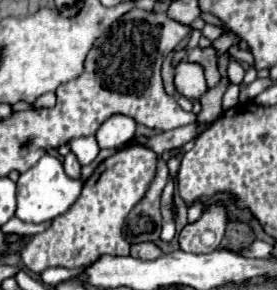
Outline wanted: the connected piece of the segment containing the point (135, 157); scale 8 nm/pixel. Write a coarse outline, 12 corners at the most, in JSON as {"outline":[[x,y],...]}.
{"outline":[[131,145],[103,159],[79,201],[31,237],[41,273],[129,255],[121,227],[157,173]]}

